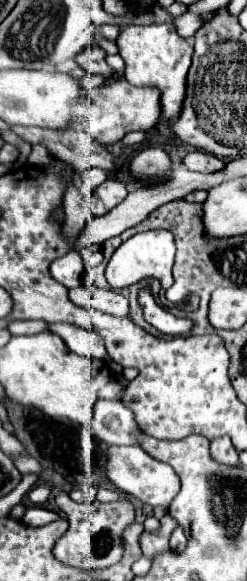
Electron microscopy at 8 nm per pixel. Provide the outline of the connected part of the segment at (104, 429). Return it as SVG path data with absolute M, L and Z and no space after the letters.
M98 399L94 405L90 429L96 439L106 441L110 445L136 445L130 433L140 427L136 425L132 411L124 407L122 401Z

